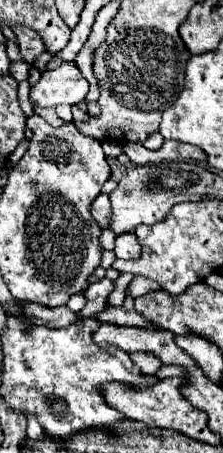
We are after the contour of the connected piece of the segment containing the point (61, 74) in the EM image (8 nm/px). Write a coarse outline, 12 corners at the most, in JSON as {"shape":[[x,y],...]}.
{"shape":[[76,63],[44,71],[30,87],[32,107],[76,105],[88,81]]}

